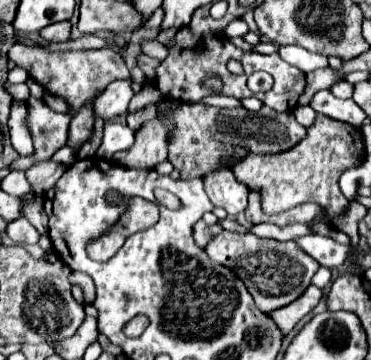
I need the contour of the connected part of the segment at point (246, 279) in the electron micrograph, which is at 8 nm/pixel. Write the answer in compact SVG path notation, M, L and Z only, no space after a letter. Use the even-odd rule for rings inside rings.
M221 231L207 243L205 253L213 261L233 269L243 279L243 283L247 285L249 293L255 299L255 305L263 313L281 309L281 307L293 303L297 297L301 297L303 291L311 285L311 277L319 269L319 263L315 259L311 259L295 241L281 243L275 239L255 237L253 233L239 235L239 233Z

